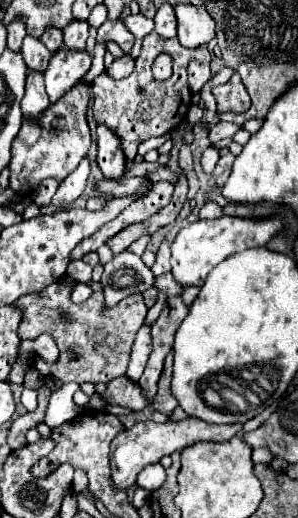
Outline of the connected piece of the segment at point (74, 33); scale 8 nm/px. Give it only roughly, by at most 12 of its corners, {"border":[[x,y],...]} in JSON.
{"border":[[71,20],[63,28],[63,44],[83,50],[87,22]]}

